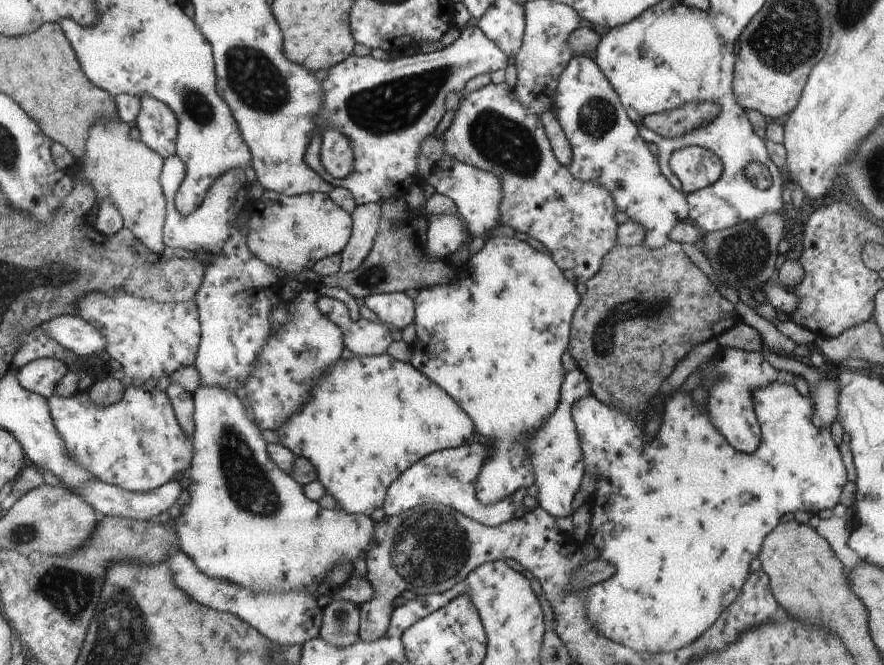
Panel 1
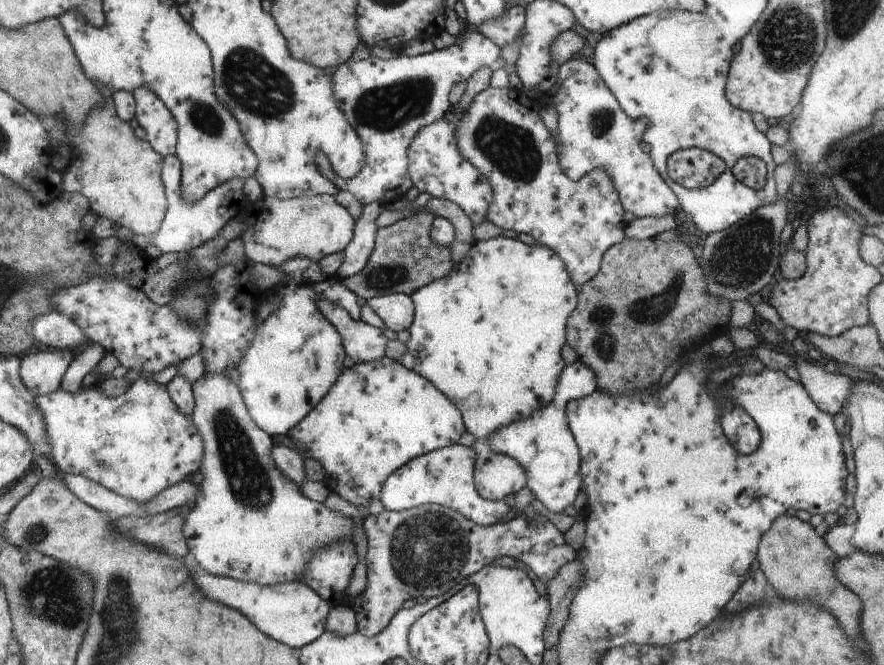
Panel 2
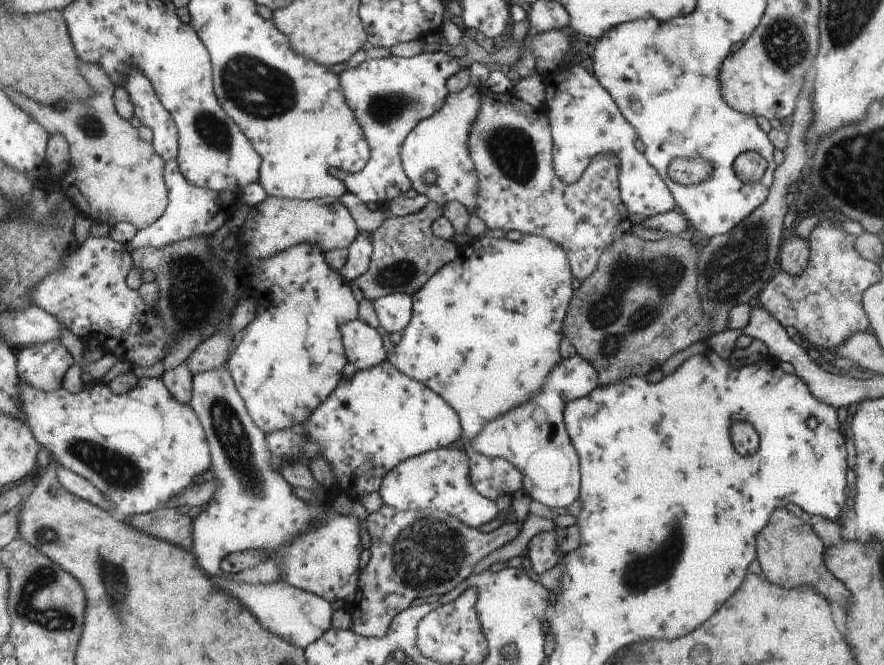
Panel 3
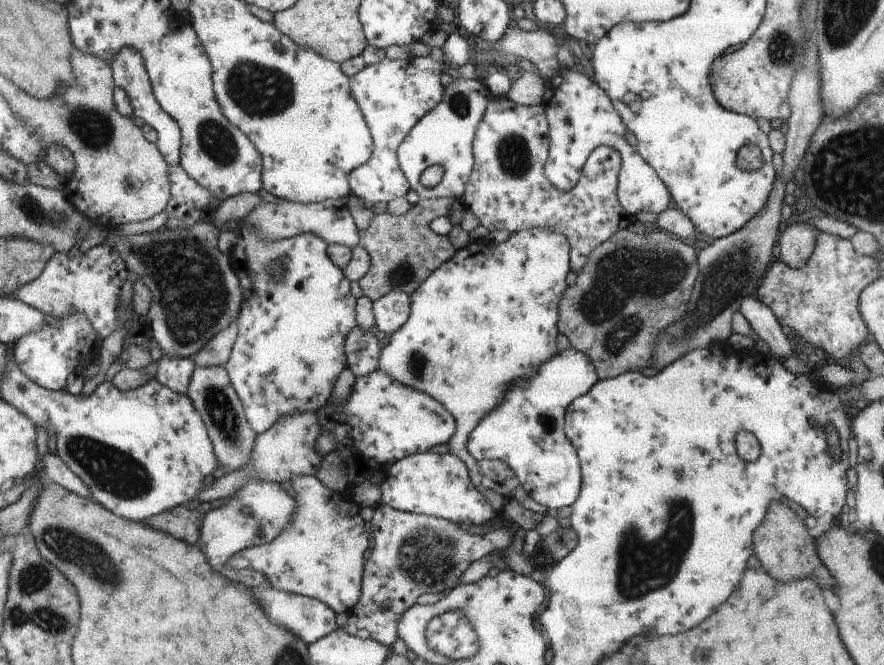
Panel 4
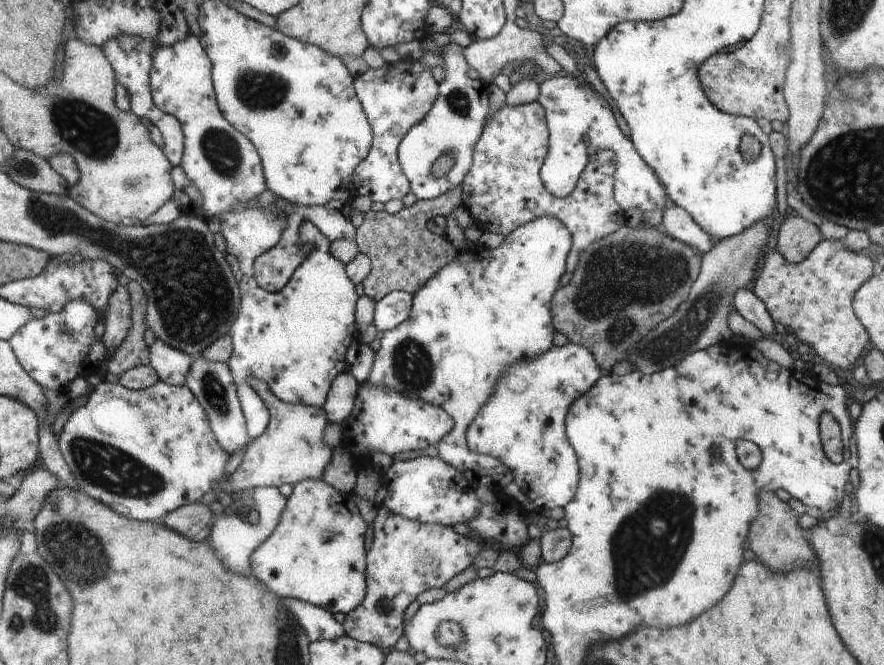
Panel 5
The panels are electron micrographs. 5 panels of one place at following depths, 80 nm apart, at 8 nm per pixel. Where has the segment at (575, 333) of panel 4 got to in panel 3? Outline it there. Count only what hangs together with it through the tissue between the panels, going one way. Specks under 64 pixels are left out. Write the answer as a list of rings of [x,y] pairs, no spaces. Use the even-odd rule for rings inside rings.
[[[632,232],[622,235],[600,253],[596,270],[573,292],[563,320],[563,335],[597,372],[599,385],[607,387],[630,377],[658,370],[676,352],[698,340],[705,341],[713,322],[702,310],[698,286],[698,252],[693,235],[644,240]]]

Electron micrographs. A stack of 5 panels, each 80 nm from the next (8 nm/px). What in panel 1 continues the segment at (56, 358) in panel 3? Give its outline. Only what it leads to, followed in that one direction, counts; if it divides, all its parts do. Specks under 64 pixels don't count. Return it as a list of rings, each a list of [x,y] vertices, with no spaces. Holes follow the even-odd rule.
[[[36,359],[23,366],[16,374],[20,386],[45,399],[54,395],[57,382],[67,373],[67,366],[56,359]]]

